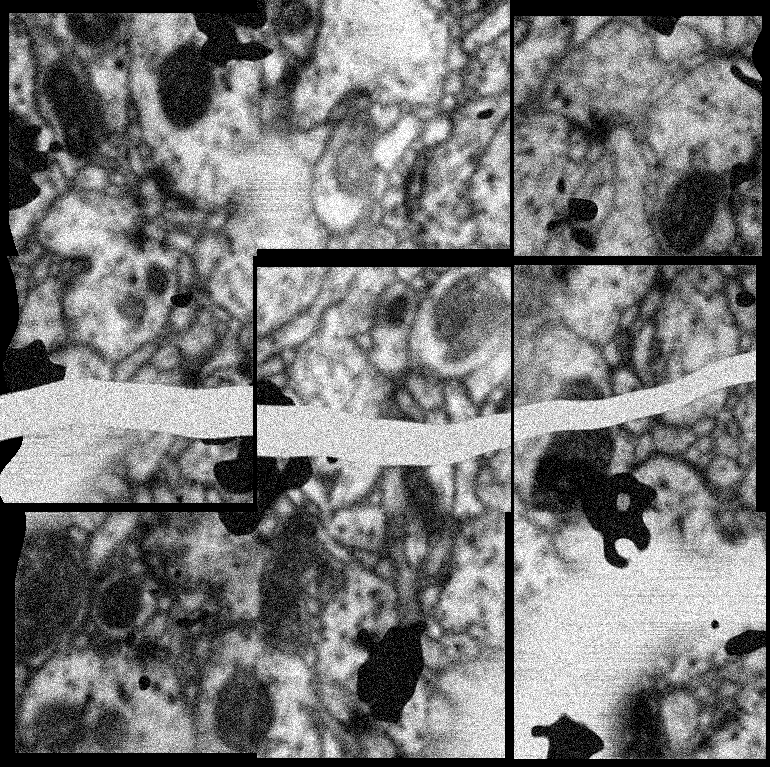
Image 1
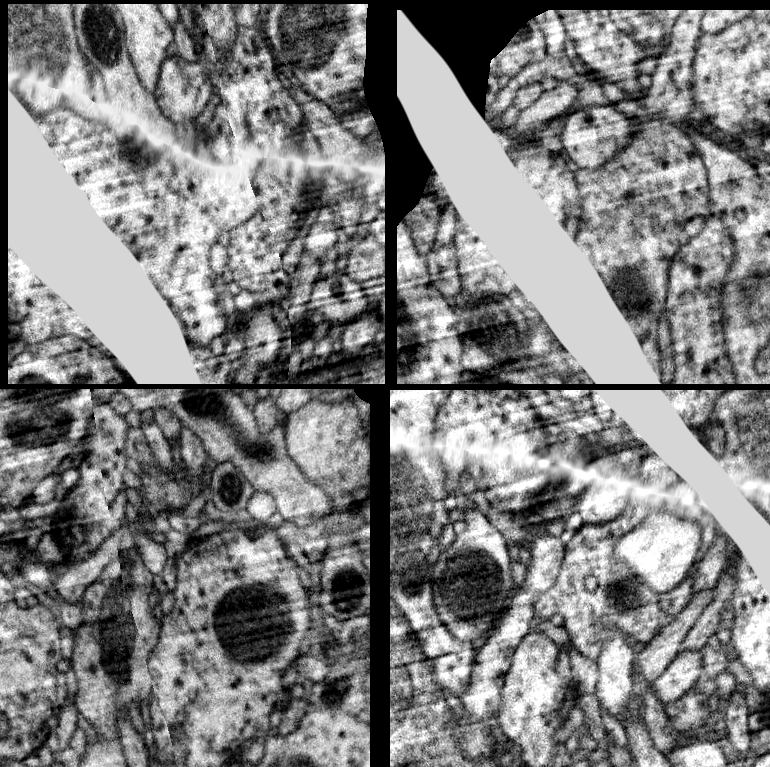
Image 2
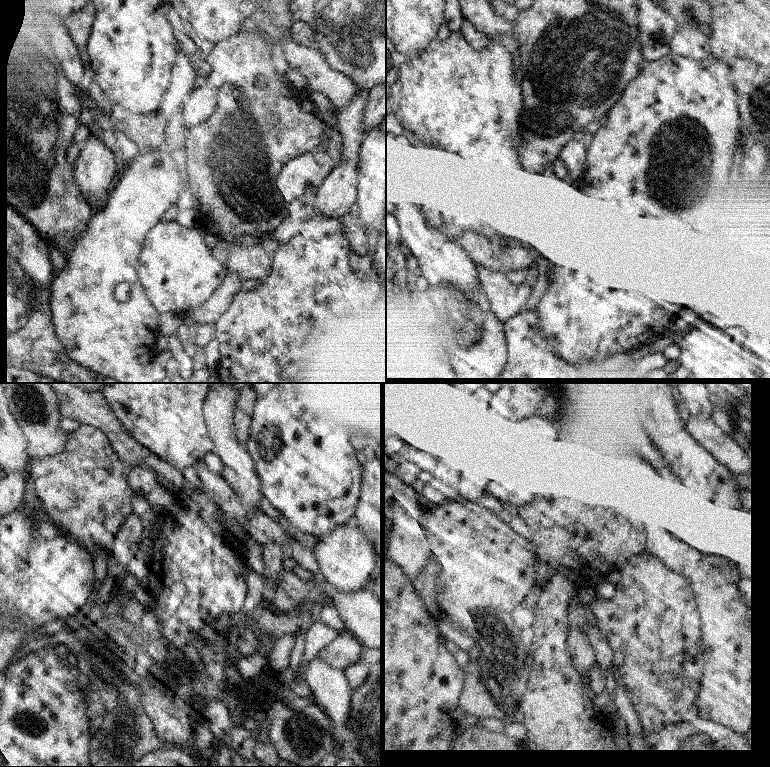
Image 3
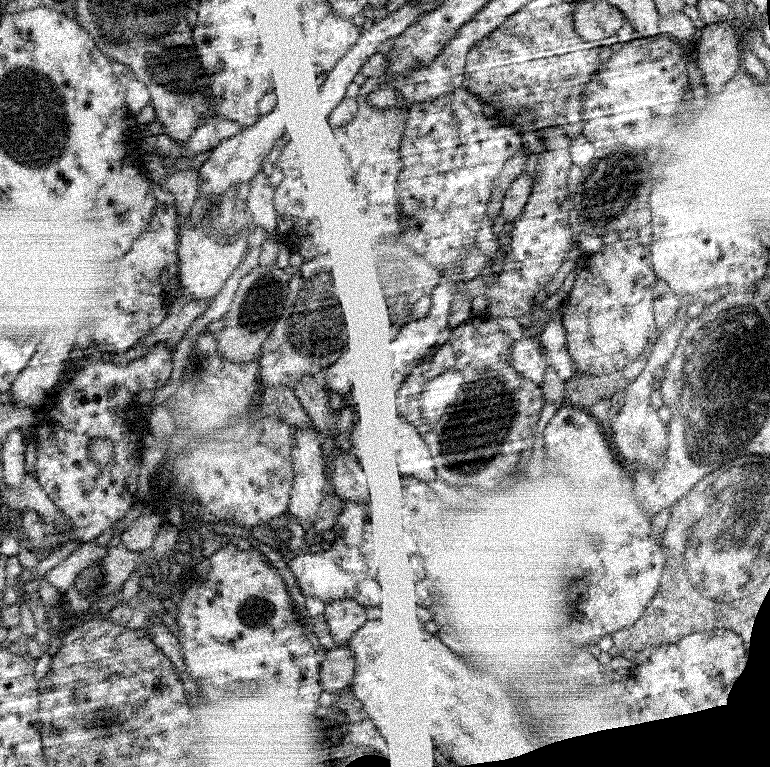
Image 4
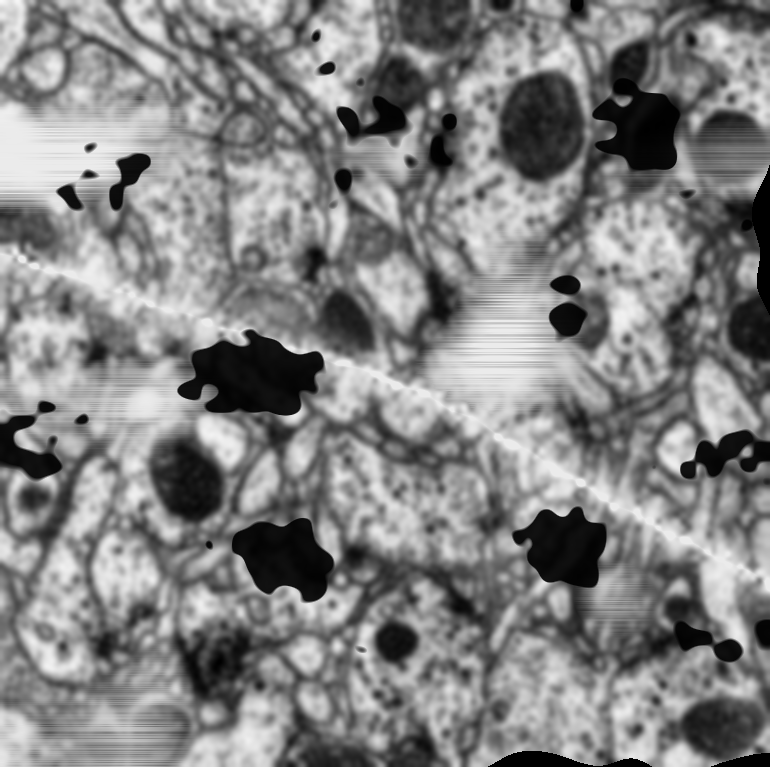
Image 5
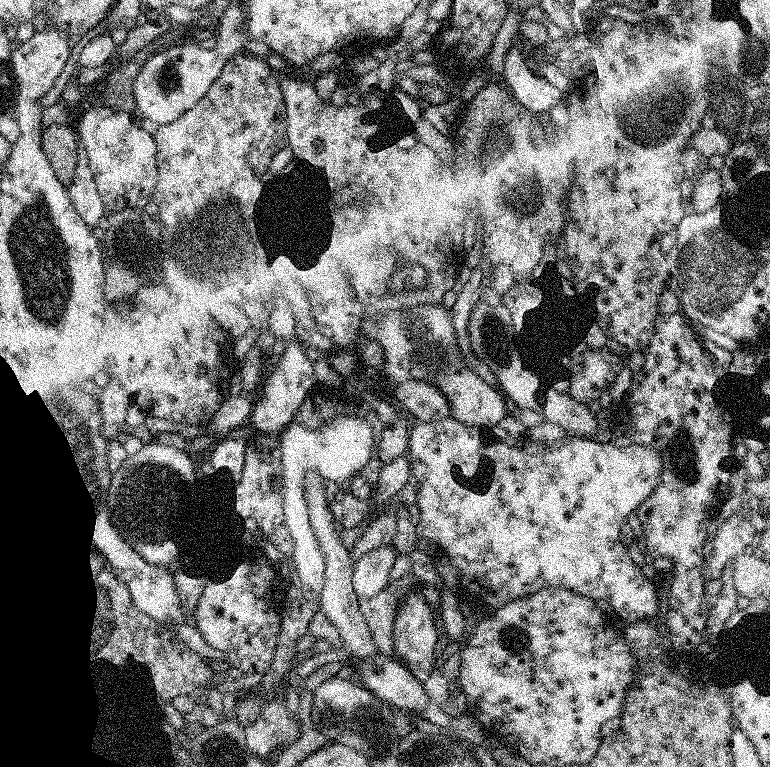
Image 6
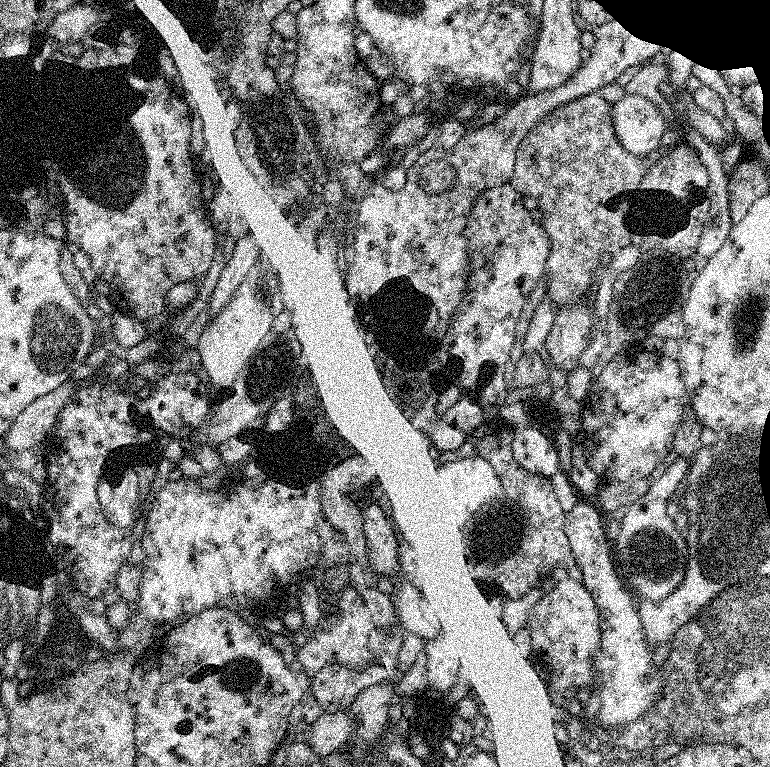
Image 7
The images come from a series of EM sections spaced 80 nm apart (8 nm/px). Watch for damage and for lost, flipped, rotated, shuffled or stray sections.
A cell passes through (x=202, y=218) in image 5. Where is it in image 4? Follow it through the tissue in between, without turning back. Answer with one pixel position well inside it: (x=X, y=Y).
(x=451, y=154)

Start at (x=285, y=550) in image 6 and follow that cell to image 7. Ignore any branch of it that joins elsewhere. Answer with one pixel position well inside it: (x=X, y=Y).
(x=517, y=538)

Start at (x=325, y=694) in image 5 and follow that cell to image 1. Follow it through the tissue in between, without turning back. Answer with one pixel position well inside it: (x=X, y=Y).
(x=439, y=716)

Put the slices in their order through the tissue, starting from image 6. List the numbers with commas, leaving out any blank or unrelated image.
6, 2, 7, 5, 4, 3, 1

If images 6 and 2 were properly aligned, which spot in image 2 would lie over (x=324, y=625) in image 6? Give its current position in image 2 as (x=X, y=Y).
(x=613, y=736)

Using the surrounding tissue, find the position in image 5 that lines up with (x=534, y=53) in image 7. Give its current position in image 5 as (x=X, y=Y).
(x=157, y=1)

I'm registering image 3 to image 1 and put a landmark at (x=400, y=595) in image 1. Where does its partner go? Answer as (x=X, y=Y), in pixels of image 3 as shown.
(x=5, y=670)

